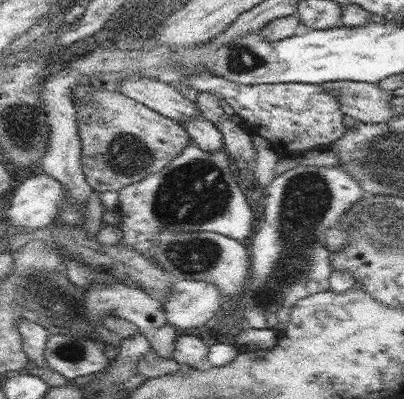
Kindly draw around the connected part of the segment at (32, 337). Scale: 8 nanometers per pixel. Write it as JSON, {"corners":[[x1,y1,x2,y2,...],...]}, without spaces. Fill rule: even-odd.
{"corners":[[23,318,18,321,18,332,29,361,32,361,38,369,50,368,44,356,45,345,50,334,48,330,36,322]]}

